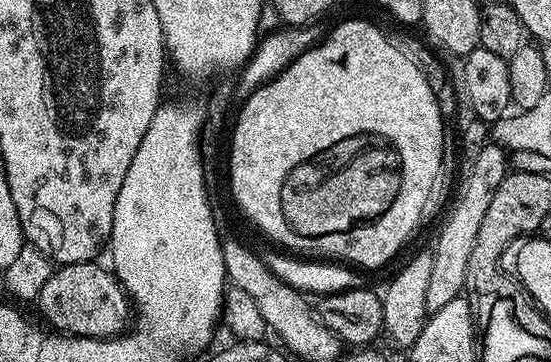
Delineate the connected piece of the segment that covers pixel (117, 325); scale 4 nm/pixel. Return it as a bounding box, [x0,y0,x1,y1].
[35,260,129,338]

